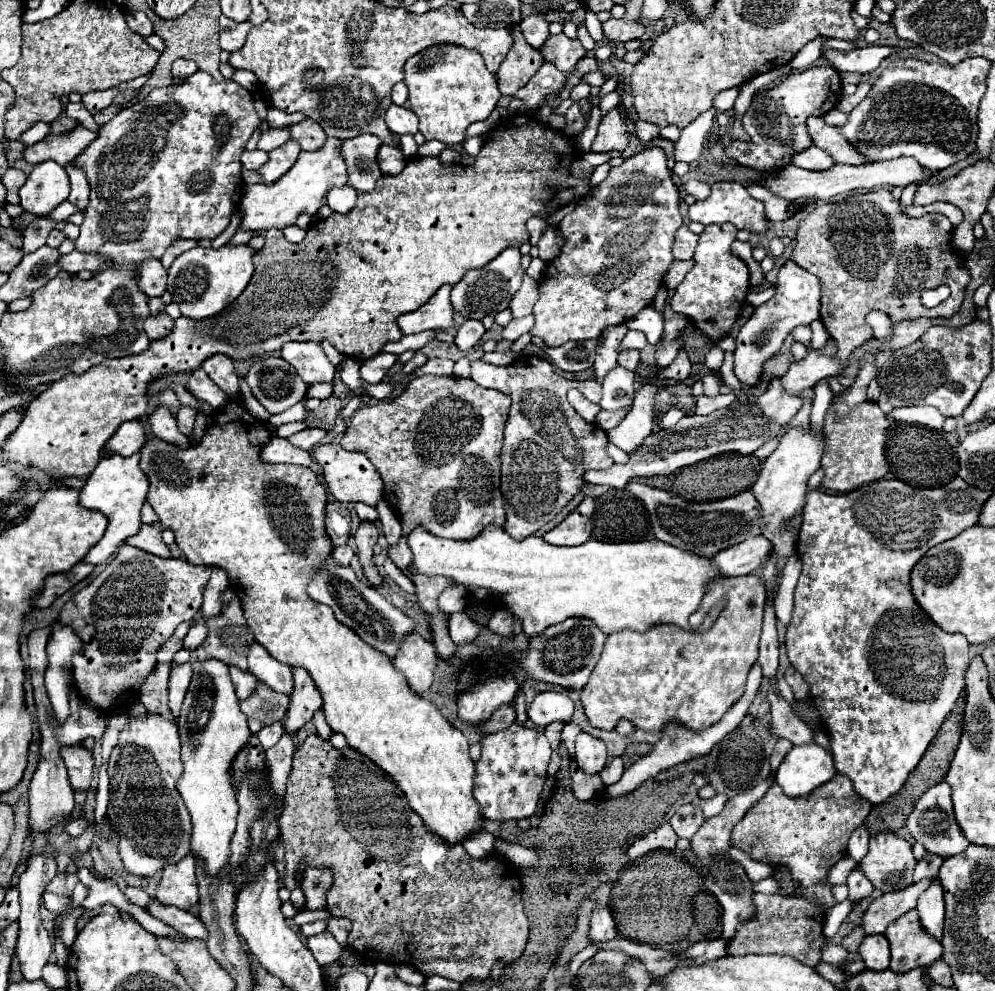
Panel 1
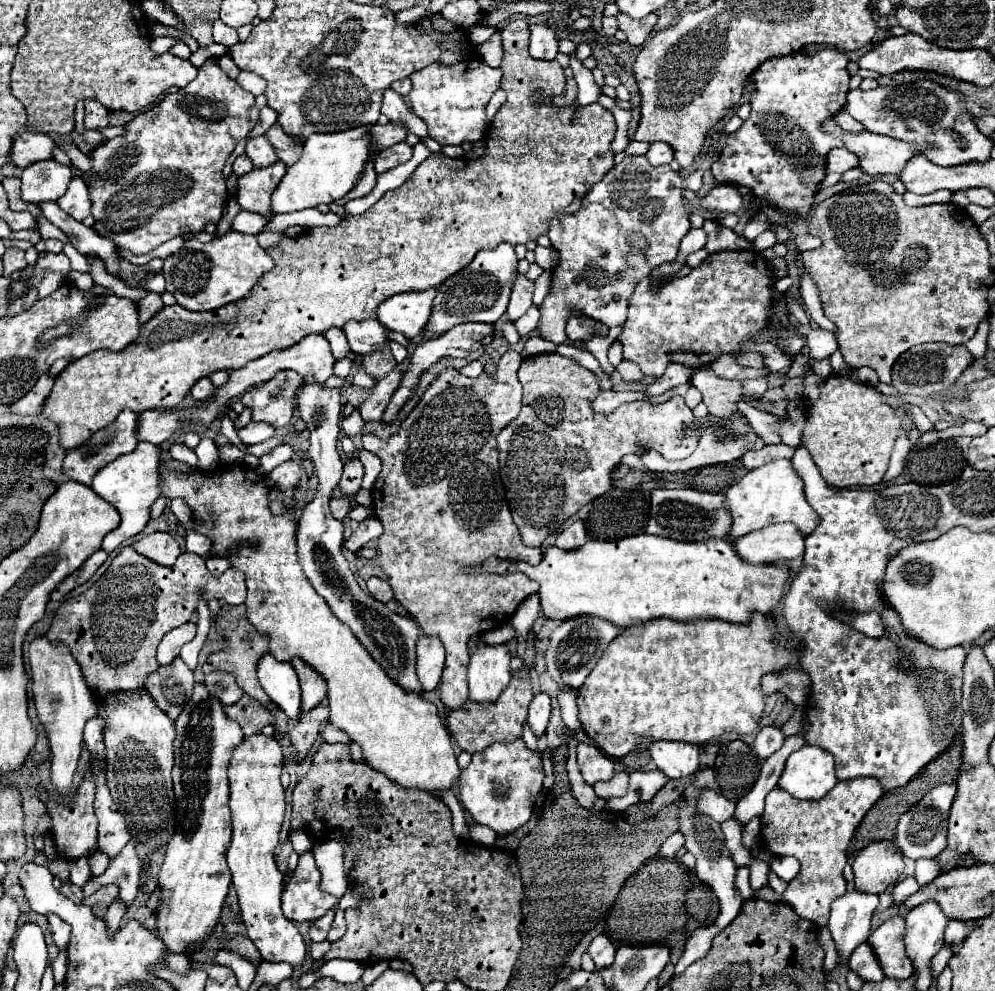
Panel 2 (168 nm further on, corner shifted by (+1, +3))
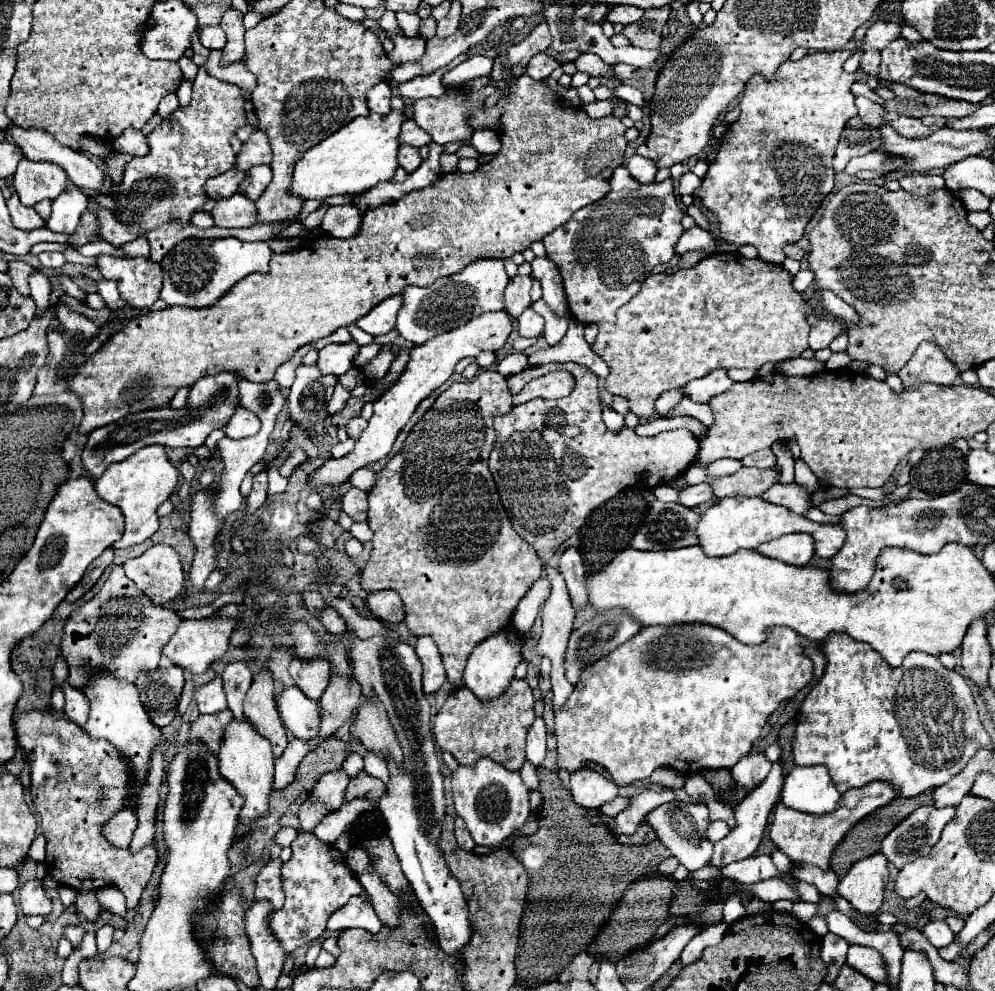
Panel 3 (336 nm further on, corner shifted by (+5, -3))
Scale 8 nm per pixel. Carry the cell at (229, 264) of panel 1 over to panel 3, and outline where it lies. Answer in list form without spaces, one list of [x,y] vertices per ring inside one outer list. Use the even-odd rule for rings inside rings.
[[[238,238],[218,240],[184,240],[162,258],[164,286],[160,298],[168,306],[210,306],[234,286],[234,282],[254,272],[268,272],[272,250],[268,242],[242,242]]]

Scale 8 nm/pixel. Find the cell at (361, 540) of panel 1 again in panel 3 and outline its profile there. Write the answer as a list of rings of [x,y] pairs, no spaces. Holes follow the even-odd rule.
[[[392,590],[368,594],[368,608],[378,620],[388,624],[400,624],[404,622],[404,616],[406,616],[402,600]]]

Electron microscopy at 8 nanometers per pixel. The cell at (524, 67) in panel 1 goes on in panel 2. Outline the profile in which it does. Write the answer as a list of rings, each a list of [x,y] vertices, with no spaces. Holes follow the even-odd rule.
[[[512,20],[504,26],[502,30],[502,44],[504,44],[504,60],[500,64],[502,70],[502,82],[500,88],[508,94],[508,100],[504,102],[504,106],[498,110],[498,114],[494,116],[494,120],[490,122],[488,134],[486,134],[486,152],[484,156],[476,158],[476,160],[462,160],[462,158],[448,158],[444,154],[430,154],[414,172],[412,176],[396,190],[388,190],[372,208],[368,208],[364,214],[360,216],[352,216],[342,220],[338,226],[334,228],[308,228],[304,230],[298,238],[282,238],[280,244],[268,248],[266,252],[270,254],[270,258],[274,260],[274,268],[270,272],[266,272],[262,276],[262,280],[258,284],[254,284],[254,288],[250,290],[248,298],[244,296],[240,302],[234,304],[226,304],[226,308],[218,308],[218,312],[190,312],[186,308],[182,308],[180,304],[174,306],[166,306],[162,312],[158,312],[150,322],[142,324],[142,332],[140,338],[130,344],[130,348],[124,348],[122,352],[106,352],[106,350],[98,350],[92,354],[86,354],[74,362],[70,362],[54,380],[54,388],[48,394],[48,398],[44,400],[40,414],[52,422],[56,422],[58,432],[60,432],[60,446],[64,450],[74,450],[82,444],[86,444],[94,432],[106,428],[108,424],[112,424],[116,420],[116,416],[130,408],[132,412],[144,412],[144,410],[172,410],[174,406],[178,406],[182,402],[182,398],[190,392],[190,388],[194,386],[194,382],[198,378],[210,376],[216,370],[232,370],[232,368],[242,368],[248,362],[272,352],[272,350],[284,350],[288,346],[294,346],[296,342],[300,342],[304,336],[308,334],[324,334],[326,330],[334,328],[344,328],[346,322],[350,320],[374,320],[376,318],[376,310],[378,306],[388,300],[394,294],[402,294],[402,292],[422,292],[428,288],[438,288],[442,284],[442,280],[448,280],[452,274],[460,272],[462,268],[466,268],[466,264],[470,264],[470,260],[480,252],[480,250],[492,250],[502,242],[508,244],[526,244],[528,240],[536,240],[540,234],[548,232],[548,224],[552,218],[556,218],[558,214],[570,214],[574,212],[574,204],[580,204],[580,198],[592,188],[592,184],[596,184],[598,180],[602,180],[602,176],[614,166],[614,154],[610,150],[610,144],[614,140],[616,134],[616,120],[612,116],[610,110],[606,110],[604,106],[600,106],[598,102],[594,102],[592,106],[580,108],[578,112],[574,110],[574,106],[556,106],[552,102],[554,94],[562,94],[564,92],[564,74],[562,68],[556,60],[536,60],[528,54],[528,22],[526,20]],[[534,90],[542,90],[546,94],[544,104],[540,108],[534,106],[534,102],[530,100],[530,94]]]

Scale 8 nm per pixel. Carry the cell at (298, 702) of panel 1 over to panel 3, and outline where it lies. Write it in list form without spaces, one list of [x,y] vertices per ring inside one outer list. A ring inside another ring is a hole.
[[[294,658],[290,662],[290,676],[308,698],[318,700],[324,694],[330,680],[330,662],[324,658],[312,660]]]

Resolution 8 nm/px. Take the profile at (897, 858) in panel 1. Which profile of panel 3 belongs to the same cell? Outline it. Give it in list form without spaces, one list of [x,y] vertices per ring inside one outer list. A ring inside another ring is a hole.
[[[882,854],[858,860],[838,884],[838,894],[858,912],[876,914],[882,906],[888,878],[888,860]]]

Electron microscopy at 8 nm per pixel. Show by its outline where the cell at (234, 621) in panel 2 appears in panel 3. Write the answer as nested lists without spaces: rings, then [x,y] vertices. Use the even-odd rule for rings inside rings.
[[[264,670],[258,674],[258,678],[252,682],[246,700],[244,700],[244,714],[254,724],[254,728],[270,740],[274,758],[280,758],[286,748],[286,730],[284,724],[276,712],[274,702],[274,686],[270,678],[270,670]]]

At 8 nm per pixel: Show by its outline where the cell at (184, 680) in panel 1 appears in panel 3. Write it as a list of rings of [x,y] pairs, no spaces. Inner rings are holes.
[[[162,662],[154,672],[142,672],[136,678],[140,702],[144,704],[154,726],[164,728],[176,718],[176,706],[184,688],[182,668],[172,662]]]

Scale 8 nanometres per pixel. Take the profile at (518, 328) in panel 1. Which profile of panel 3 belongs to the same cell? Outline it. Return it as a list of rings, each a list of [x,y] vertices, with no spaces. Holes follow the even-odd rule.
[[[526,308],[520,314],[520,318],[518,318],[520,336],[526,336],[526,338],[538,336],[538,334],[542,334],[542,328],[544,328],[544,318],[540,314],[536,314],[532,308]]]

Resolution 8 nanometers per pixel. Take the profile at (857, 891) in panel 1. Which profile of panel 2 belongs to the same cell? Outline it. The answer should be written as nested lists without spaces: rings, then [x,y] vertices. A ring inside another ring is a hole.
[[[860,890],[846,892],[832,904],[828,930],[838,946],[840,962],[846,962],[852,950],[866,942],[870,934],[870,918],[876,906],[878,896]]]

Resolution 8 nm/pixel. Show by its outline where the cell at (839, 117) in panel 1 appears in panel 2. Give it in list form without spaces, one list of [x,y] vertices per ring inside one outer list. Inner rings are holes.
[[[840,110],[840,112],[834,116],[834,120],[836,120],[844,130],[848,130],[848,132],[860,132],[860,130],[864,130],[862,124],[858,124],[846,110]]]

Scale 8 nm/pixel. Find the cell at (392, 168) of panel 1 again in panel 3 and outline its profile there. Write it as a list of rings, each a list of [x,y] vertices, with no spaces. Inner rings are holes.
[[[404,144],[402,150],[400,150],[400,154],[398,154],[398,162],[400,162],[400,166],[402,166],[408,174],[414,172],[414,170],[420,166],[420,162],[422,162],[418,148]]]

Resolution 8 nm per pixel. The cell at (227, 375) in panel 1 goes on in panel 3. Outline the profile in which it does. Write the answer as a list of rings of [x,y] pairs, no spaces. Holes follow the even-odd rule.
[[[222,372],[216,376],[206,376],[200,378],[192,388],[190,388],[190,398],[188,404],[180,410],[174,408],[154,408],[138,414],[130,414],[114,424],[102,426],[94,432],[90,432],[88,442],[82,450],[82,462],[86,472],[92,478],[98,478],[108,464],[112,462],[122,462],[128,456],[132,456],[136,450],[150,446],[150,444],[162,444],[170,448],[198,448],[206,442],[208,434],[216,428],[224,428],[226,422],[234,416],[238,408],[238,386],[234,374]]]

